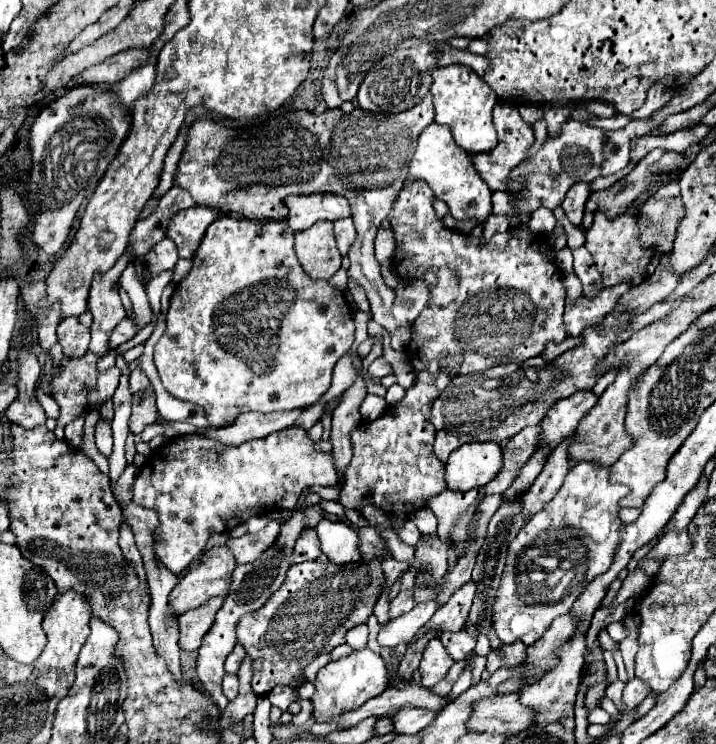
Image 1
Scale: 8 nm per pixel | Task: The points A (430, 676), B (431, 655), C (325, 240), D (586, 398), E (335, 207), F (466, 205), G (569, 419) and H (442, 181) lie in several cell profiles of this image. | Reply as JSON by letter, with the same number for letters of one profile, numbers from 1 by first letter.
{"A":1,"B":1,"C":2,"D":3,"E":4,"F":5,"G":3,"H":5}

